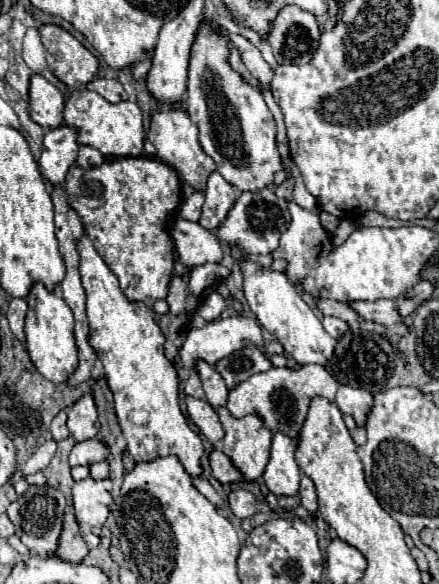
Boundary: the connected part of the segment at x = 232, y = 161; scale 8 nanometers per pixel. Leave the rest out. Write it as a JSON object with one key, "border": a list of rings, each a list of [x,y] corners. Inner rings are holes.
{"border":[[[210,23],[198,31],[190,67],[186,111],[200,129],[200,145],[218,165],[218,173],[236,189],[258,193],[274,185],[274,175],[284,169],[276,147],[276,121],[260,91],[250,87],[228,65],[228,39]]]}

